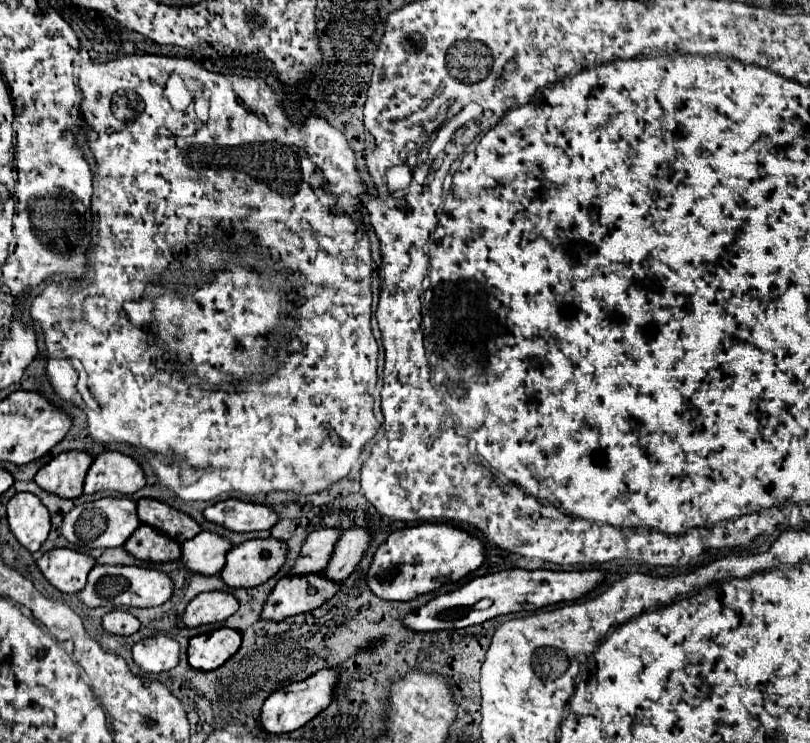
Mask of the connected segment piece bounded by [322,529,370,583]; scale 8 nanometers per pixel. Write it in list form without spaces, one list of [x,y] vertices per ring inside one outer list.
[[[348,529],[342,531],[334,553],[326,565],[326,569],[322,571],[324,577],[330,577],[330,581],[338,581],[342,583],[360,563],[364,551],[368,549],[370,543],[370,535],[364,529]]]

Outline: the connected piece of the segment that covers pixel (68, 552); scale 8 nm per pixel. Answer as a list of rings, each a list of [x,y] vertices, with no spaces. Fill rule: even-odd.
[[[52,549],[36,559],[38,569],[50,585],[62,593],[78,593],[86,585],[88,571],[96,561],[84,553],[72,549]]]

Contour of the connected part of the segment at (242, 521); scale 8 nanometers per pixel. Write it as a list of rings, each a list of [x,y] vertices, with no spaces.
[[[238,499],[220,501],[208,509],[204,509],[206,521],[212,521],[216,525],[222,525],[228,531],[236,533],[250,533],[250,531],[262,531],[272,529],[272,525],[278,521],[276,513],[268,509],[266,505],[254,505]]]

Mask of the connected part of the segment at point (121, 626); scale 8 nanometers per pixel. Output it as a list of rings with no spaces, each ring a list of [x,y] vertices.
[[[112,611],[104,615],[102,627],[106,633],[112,635],[134,635],[140,627],[140,621],[126,611]]]

